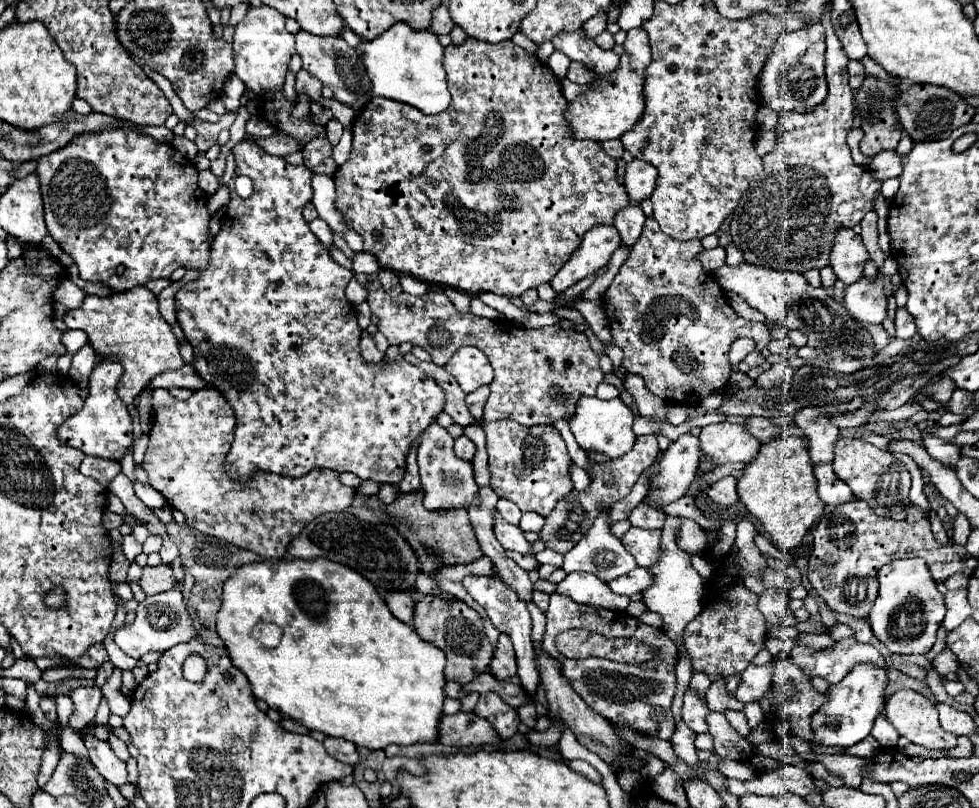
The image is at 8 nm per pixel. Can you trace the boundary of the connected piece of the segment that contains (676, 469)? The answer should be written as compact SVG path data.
M685 433L673 441L659 459L657 473L649 477L649 491L643 503L653 509L661 509L681 499L697 477L699 457L699 439L691 433Z

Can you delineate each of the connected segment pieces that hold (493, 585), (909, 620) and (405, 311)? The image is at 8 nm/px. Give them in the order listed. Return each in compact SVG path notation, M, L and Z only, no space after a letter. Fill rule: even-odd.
M469 575L469 577L463 579L463 585L469 591L469 595L479 605L483 605L483 609L487 611L487 617L491 619L495 629L509 635L509 639L511 639L511 643L515 647L517 677L521 681L521 687L529 697L535 697L535 689L539 685L539 673L537 673L537 667L535 667L535 651L533 651L533 645L531 645L531 639L529 639L529 635L531 635L531 615L529 615L527 607L515 597L515 593L511 589L507 589L507 585L503 585L503 581L499 581L499 577L475 577L475 575Z
M895 559L883 565L877 577L881 587L877 601L869 613L875 637L891 653L925 655L933 647L947 611L945 597L937 591L937 583L931 579L927 563L923 559Z
M361 273L355 275L355 279L367 287L371 313L379 317L379 331L391 345L411 341L423 347L433 357L435 365L445 365L463 345L479 347L489 357L495 377L489 385L491 395L483 409L485 421L513 419L527 427L551 425L557 419L569 421L575 415L579 397L595 395L597 385L605 377L599 367L599 357L589 347L585 333L557 325L525 329L511 321L491 321L473 313L459 313L443 291L429 291L421 297L401 293L393 299L381 289L375 273Z

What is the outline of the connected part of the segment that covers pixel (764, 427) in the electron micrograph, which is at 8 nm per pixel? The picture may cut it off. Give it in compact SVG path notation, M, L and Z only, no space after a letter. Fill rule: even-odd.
M749 417L747 419L747 425L745 425L761 443L767 443L775 437L781 437L783 435L783 429L773 425L771 419L765 419L765 417Z

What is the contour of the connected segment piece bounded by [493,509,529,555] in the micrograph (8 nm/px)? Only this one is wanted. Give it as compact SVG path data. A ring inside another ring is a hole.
M495 509L495 521L493 521L493 531L497 541L503 545L503 549L511 549L511 551L519 551L523 555L529 553L529 543L523 537L523 531L511 523L507 523L499 511Z

